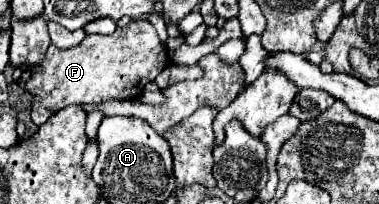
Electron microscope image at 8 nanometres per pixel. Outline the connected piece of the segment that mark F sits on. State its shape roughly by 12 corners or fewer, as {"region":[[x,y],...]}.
{"region":[[147,17],[51,45],[25,89],[67,105],[137,99],[167,63]]}

